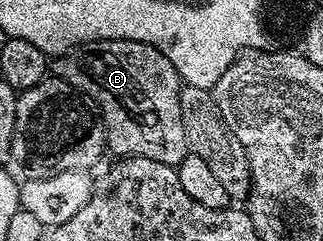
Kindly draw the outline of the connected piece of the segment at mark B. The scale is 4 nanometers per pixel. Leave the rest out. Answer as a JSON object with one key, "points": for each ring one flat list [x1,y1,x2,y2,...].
{"points":[[109,38,103,42,91,42,76,46,65,54,55,57,52,62,53,77,63,78,68,85,81,90,92,99,102,115,106,133,106,150,124,158,147,158,160,164,177,168,188,153,184,136,184,120,180,116,180,92,184,85,182,77,172,68,172,60,164,56,155,46,136,40]]}

